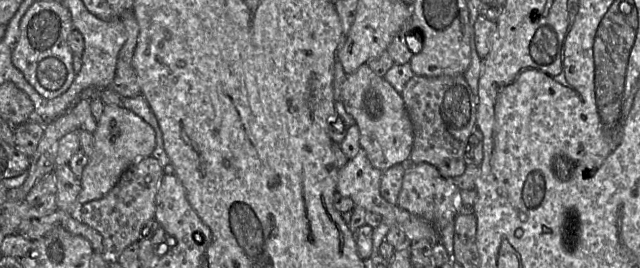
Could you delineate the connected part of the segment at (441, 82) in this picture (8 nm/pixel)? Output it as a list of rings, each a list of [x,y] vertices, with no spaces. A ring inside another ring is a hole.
[[[414,75],[401,96],[413,125],[414,141],[410,163],[439,166],[451,158],[463,158],[476,126],[477,96],[463,75],[427,77]]]

